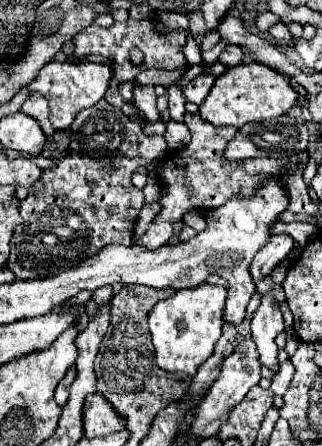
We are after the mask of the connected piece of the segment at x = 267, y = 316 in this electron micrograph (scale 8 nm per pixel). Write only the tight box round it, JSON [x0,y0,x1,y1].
[251,296,285,372]

